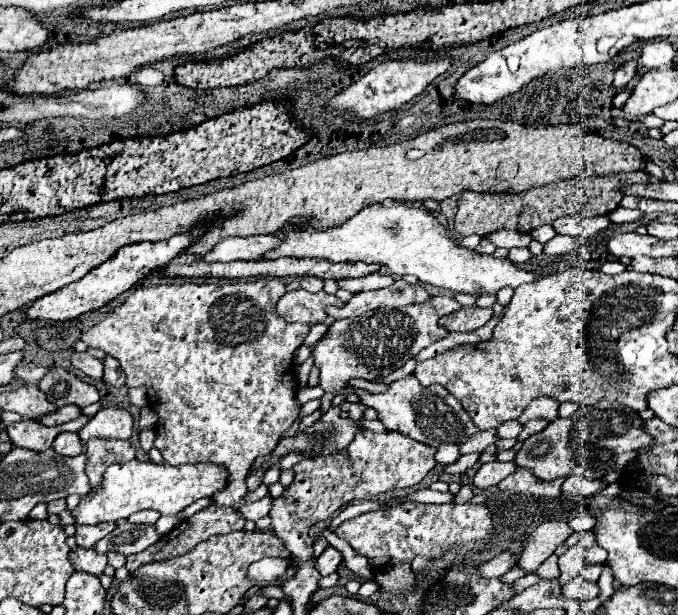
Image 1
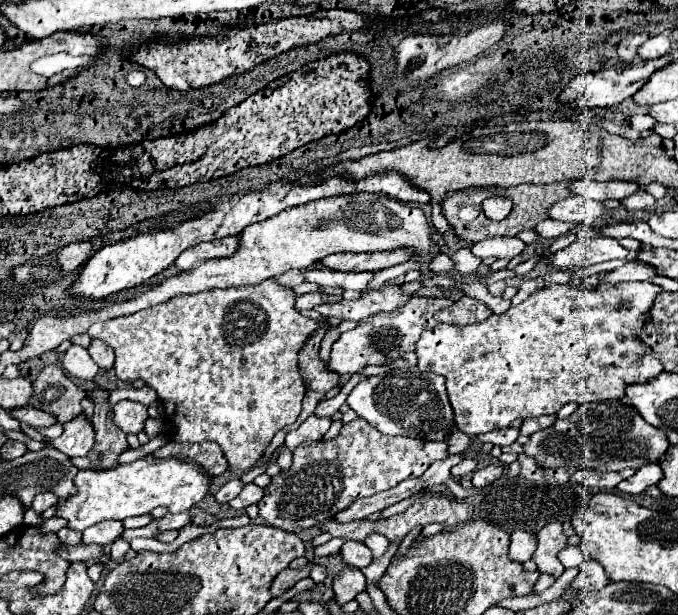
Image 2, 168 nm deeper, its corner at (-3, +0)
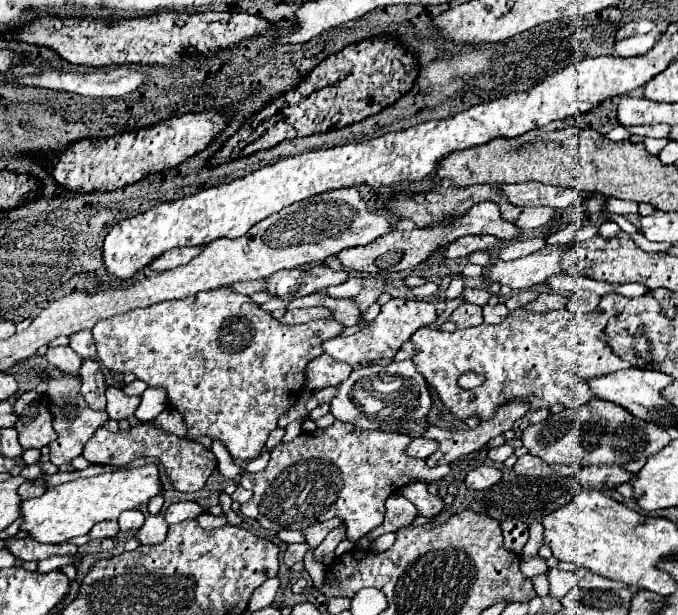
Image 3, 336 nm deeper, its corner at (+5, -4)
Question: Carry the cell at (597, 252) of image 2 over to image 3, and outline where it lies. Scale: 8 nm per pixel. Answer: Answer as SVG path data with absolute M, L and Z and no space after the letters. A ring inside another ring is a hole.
M574 242L564 246L544 246L542 250L512 262L496 260L490 266L490 270L484 274L486 282L498 280L500 284L508 284L514 290L528 290L534 284L540 284L552 276L564 274L564 270L560 268L560 260L570 246L574 246Z

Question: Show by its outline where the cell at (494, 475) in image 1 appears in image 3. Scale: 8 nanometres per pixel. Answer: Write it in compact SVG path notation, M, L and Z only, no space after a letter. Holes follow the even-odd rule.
M480 466L480 468L474 468L466 474L464 482L468 488L474 488L474 490L486 490L490 486L494 486L498 480L502 478L502 472L494 466Z

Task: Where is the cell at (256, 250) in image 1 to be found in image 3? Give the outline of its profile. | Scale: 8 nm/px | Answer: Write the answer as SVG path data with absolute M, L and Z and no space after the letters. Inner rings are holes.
M194 246L194 248L174 248L170 252L164 252L162 256L158 256L150 268L154 272L166 272L166 270L172 270L180 264L188 264L188 260L192 260L194 256L198 256L200 252L204 250L204 246Z

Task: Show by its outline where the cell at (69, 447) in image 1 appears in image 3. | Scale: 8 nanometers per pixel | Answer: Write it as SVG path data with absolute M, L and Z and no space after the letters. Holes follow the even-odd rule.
M50 376L46 378L48 382L48 400L52 406L52 414L54 414L54 430L58 434L58 438L50 444L50 462L60 466L60 464L70 464L76 456L82 454L84 444L94 436L98 426L104 426L104 422L108 420L106 412L96 412L90 410L86 400L80 394L80 378L72 378L72 376Z

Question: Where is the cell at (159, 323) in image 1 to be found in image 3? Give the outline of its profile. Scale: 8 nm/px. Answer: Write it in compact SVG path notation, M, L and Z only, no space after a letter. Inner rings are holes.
M224 286L224 288L216 288L212 292L200 292L200 294L190 296L190 298L182 298L182 300L174 300L174 302L164 302L164 304L154 304L154 306L148 306L148 308L136 308L136 310L120 314L120 316L112 316L112 318L100 320L92 328L92 334L94 334L94 340L96 340L96 348L98 348L98 358L112 372L120 372L120 374L132 372L138 380L144 380L152 388L164 388L166 394L168 394L170 406L174 406L182 414L182 418L186 422L186 438L196 440L198 436L208 436L208 438L220 440L228 448L228 452L230 452L232 458L254 460L264 450L268 434L278 426L278 418L282 414L286 414L290 410L290 406L294 406L294 402L298 400L300 390L304 386L304 368L306 368L306 364L312 358L320 356L324 352L322 350L322 342L328 340L328 338L340 336L340 332L344 330L344 326L340 322L336 322L334 318L316 320L316 322L308 322L308 324L300 324L300 326L296 326L296 324L294 326L280 324L276 318L272 318L272 312L262 310L256 302L250 302L250 300L252 300L250 296L234 292L234 290L230 290L230 288ZM210 358L214 360L214 366L208 364Z

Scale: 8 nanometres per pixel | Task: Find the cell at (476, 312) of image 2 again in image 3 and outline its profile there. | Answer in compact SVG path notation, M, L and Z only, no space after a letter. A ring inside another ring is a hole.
M466 302L466 304L458 306L440 328L452 332L452 330L458 330L458 328L478 326L478 324L482 324L482 322L484 322L484 318L482 318L482 308L476 306L476 304L468 304L468 302Z

